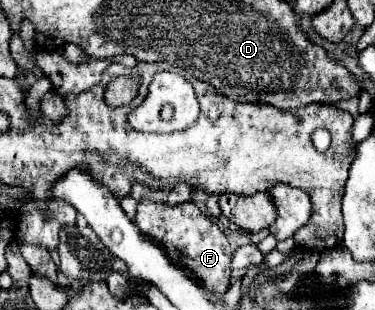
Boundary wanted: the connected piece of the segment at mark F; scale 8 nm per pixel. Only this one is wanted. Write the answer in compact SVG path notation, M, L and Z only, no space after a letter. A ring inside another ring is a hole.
M144 199L138 203L136 223L142 233L152 237L156 243L160 243L168 253L184 255L184 257L172 257L174 263L182 269L188 269L198 277L208 291L224 293L230 283L230 257L232 249L224 235L224 231L218 227L218 223L202 213L194 203L184 201L178 205L166 205L160 201Z

